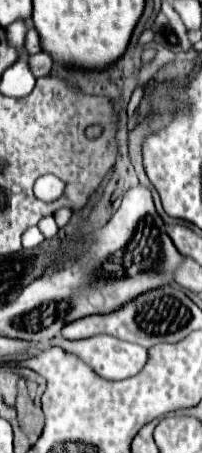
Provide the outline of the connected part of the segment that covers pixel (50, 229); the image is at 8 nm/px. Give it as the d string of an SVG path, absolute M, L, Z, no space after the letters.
M53 215L43 217L43 219L37 223L37 227L43 231L43 235L45 235L47 239L51 239L51 237L59 231L59 227L57 227L57 223L55 223L55 217L53 217Z

